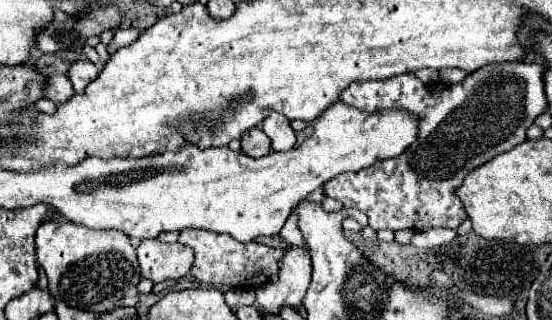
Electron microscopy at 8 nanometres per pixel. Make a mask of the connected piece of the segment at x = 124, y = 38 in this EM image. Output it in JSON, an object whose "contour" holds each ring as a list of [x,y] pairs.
{"contour":[[[135,28],[118,29],[115,31],[111,43],[108,45],[107,50],[109,54],[113,54],[118,48],[128,46],[134,43],[139,37],[139,31]]]}

